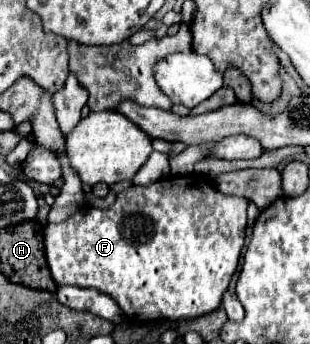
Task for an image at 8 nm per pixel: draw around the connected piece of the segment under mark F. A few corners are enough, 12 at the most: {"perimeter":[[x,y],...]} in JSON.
{"perimeter":[[161,179],[45,227],[55,283],[215,311],[247,199]]}

